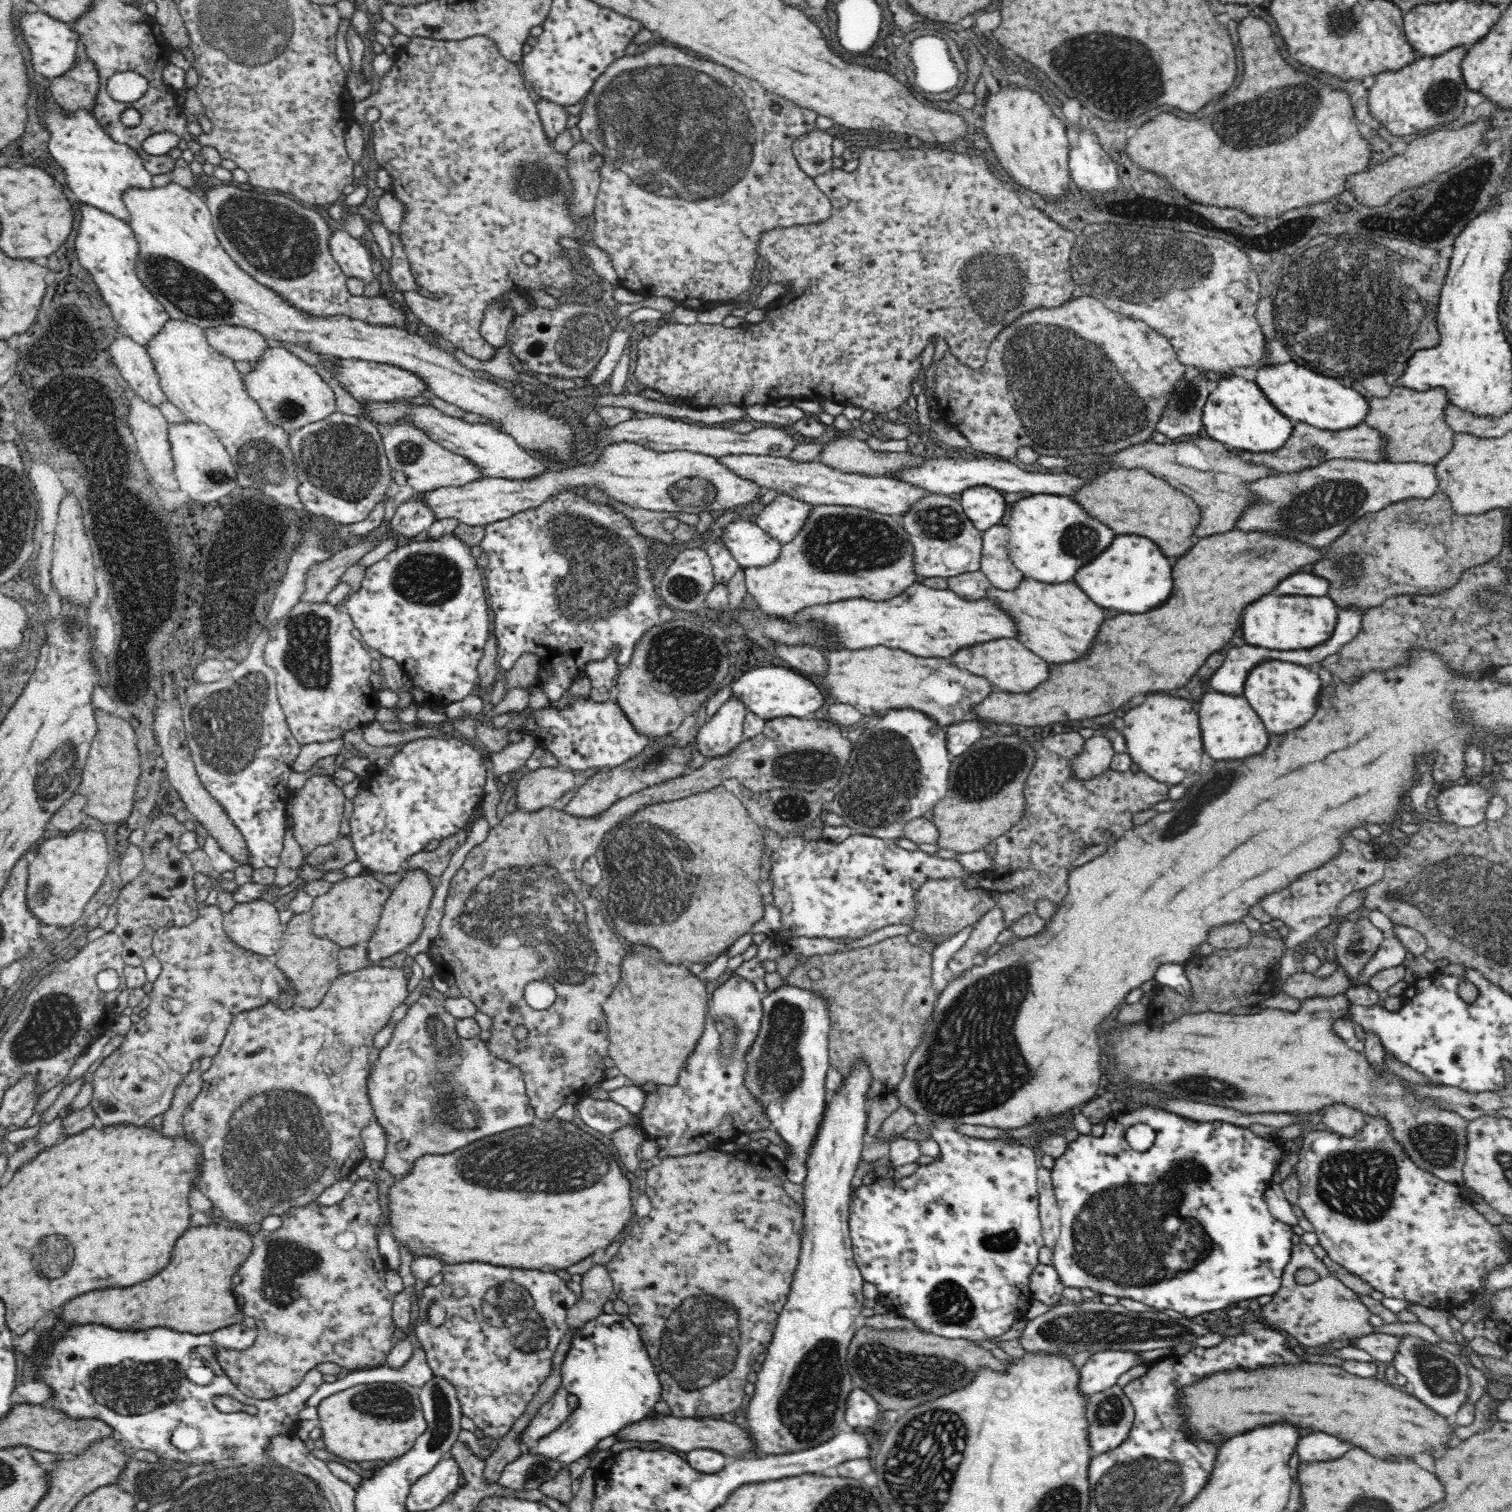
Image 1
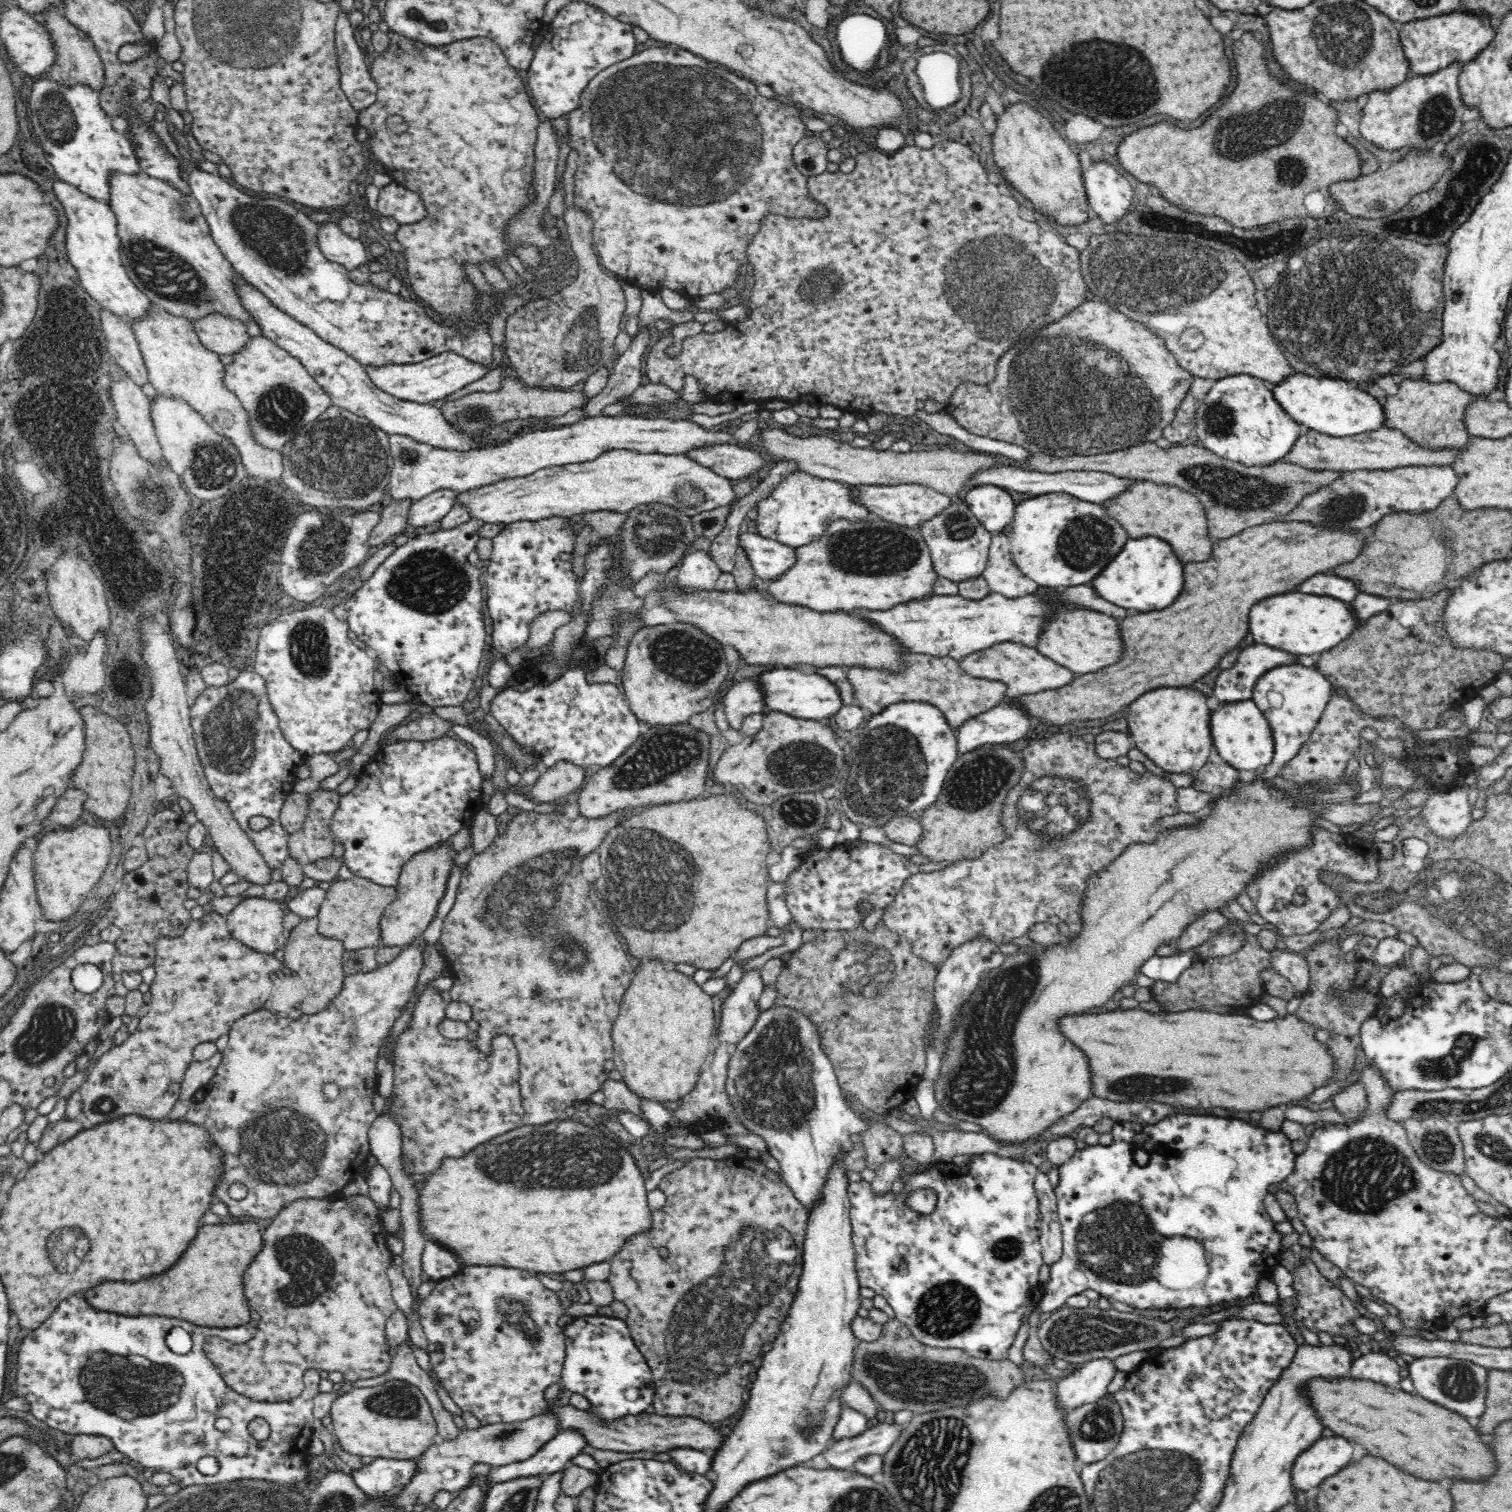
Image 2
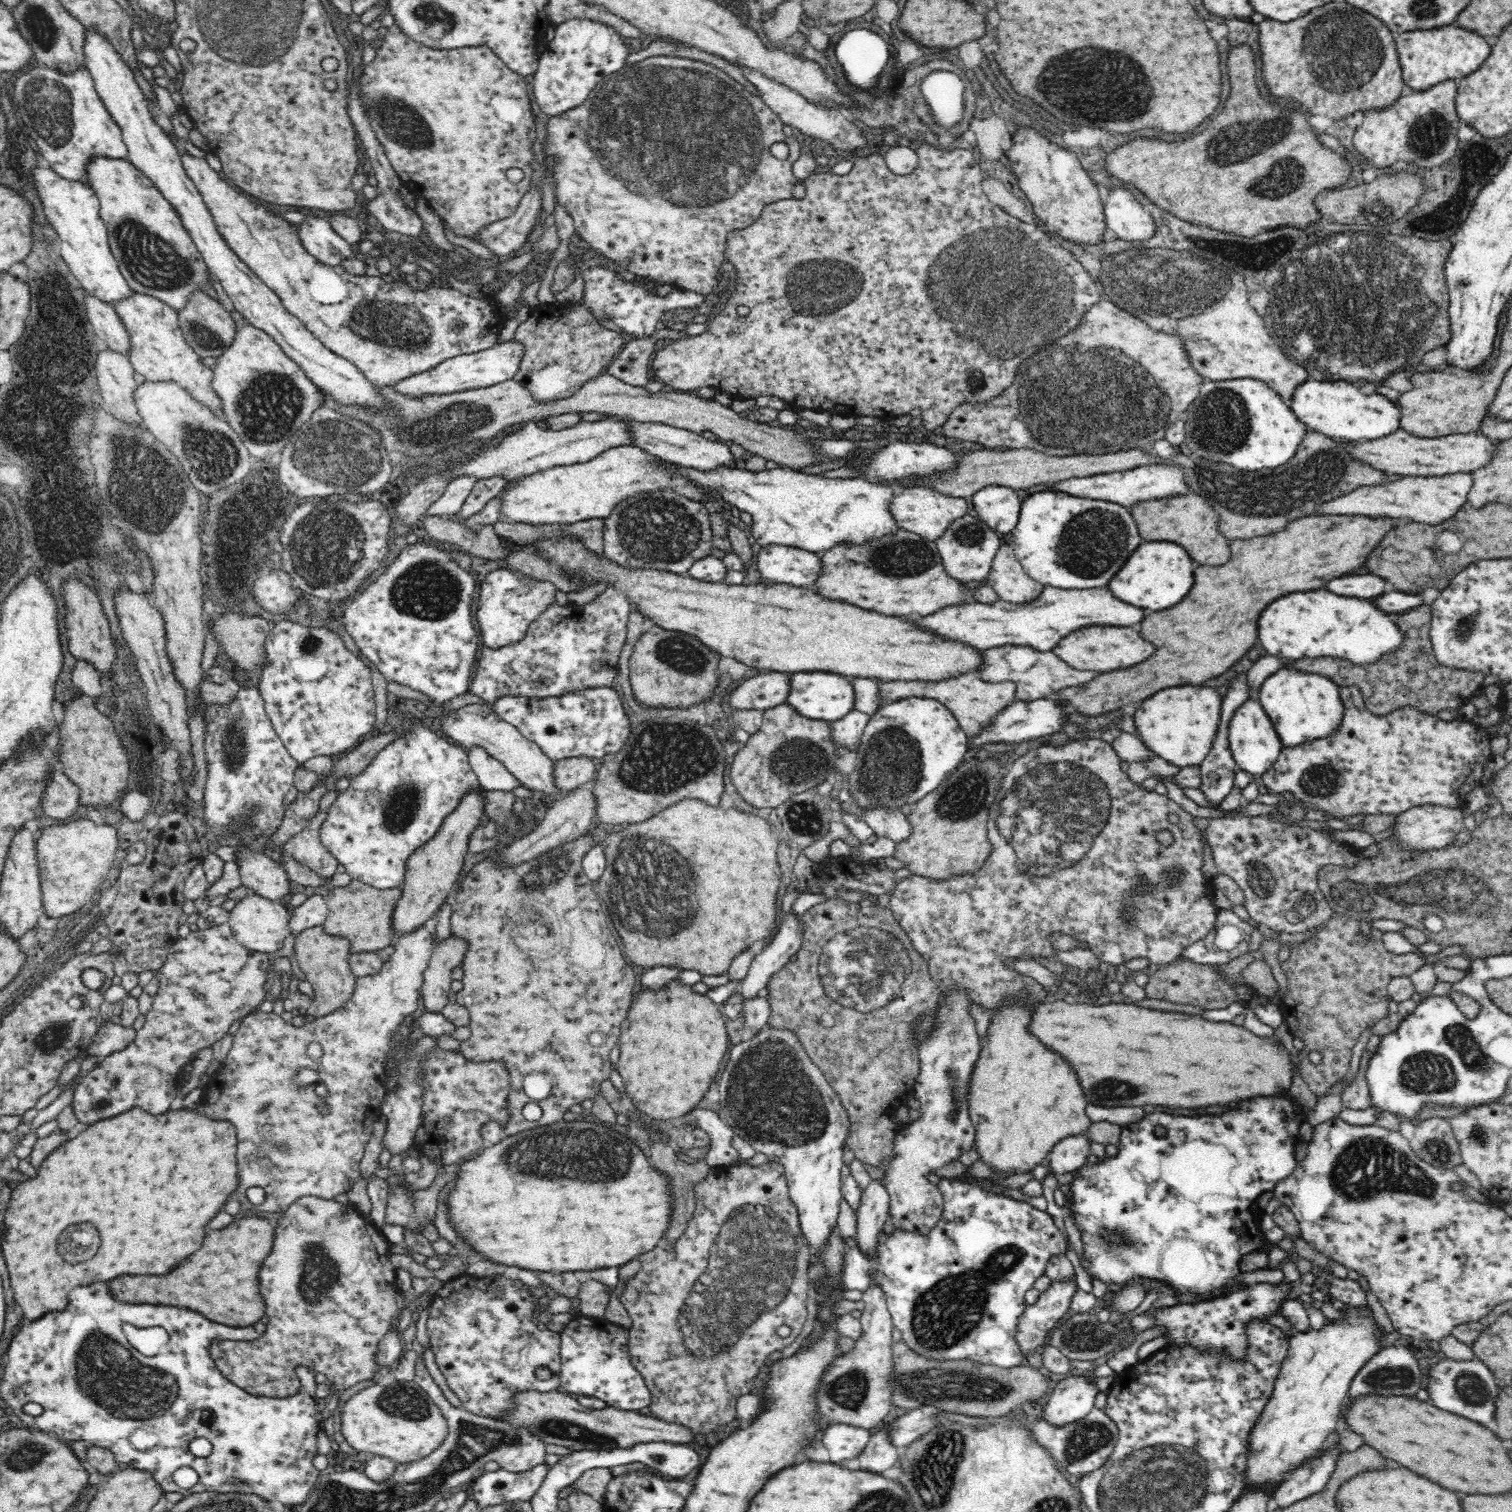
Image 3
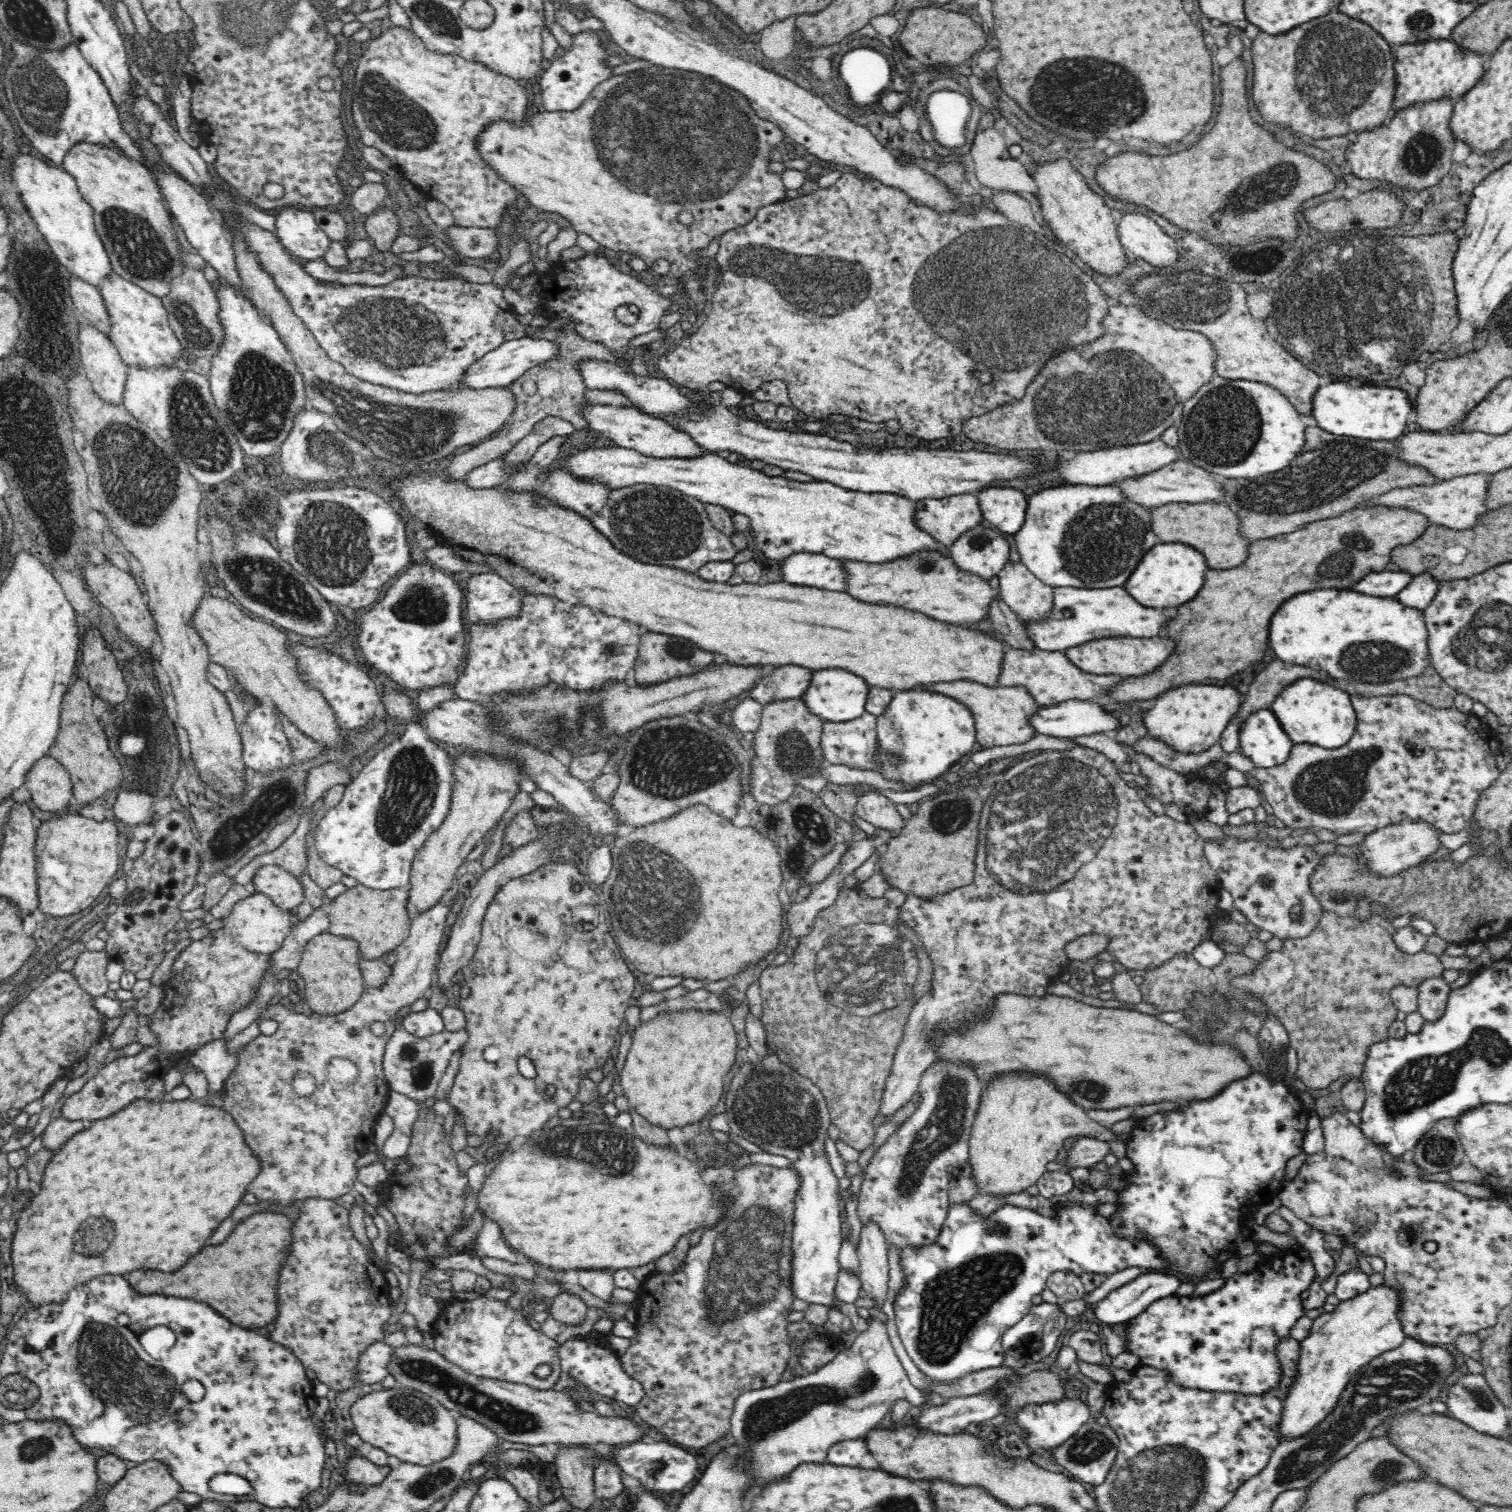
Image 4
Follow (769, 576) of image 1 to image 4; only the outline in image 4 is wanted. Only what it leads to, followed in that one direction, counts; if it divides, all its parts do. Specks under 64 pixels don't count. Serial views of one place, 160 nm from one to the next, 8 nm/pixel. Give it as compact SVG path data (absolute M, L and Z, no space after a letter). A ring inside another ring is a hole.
M927 549L908 553L892 560L870 564L862 560L839 559L846 576L846 592L866 604L890 604L904 610L920 612L934 620L972 622L988 616L988 603L998 596L986 580L960 572L944 551Z

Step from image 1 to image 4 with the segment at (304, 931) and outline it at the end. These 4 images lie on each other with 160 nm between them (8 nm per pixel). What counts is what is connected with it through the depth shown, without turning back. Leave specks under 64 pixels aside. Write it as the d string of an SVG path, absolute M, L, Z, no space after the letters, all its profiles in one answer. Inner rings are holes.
M329 931L310 937L296 968L304 984L303 1001L318 1015L334 1015L353 1005L365 989L358 961L358 942Z

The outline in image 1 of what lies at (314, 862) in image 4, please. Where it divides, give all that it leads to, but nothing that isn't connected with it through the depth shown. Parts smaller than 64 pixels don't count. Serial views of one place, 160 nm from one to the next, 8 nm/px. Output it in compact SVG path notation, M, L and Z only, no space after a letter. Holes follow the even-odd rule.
M326 774L310 776L302 789L292 794L289 802L289 812L293 822L291 829L305 856L308 856L318 846L331 843L338 838L345 800L342 787L338 788L332 777Z

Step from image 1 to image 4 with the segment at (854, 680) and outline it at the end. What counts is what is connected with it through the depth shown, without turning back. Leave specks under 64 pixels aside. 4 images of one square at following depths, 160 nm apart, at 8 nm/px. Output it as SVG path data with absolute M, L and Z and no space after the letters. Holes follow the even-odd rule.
M956 680L946 684L922 684L920 688L960 702L971 714L976 743L985 748L1024 744L1036 736L1033 728L1027 723L1027 716L1031 715L1039 705L1034 702L1024 686L984 686L972 680Z

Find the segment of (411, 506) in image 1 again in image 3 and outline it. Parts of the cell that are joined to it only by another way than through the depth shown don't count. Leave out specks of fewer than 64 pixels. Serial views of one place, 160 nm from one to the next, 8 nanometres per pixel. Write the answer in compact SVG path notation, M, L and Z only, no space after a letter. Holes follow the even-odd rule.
M467 476L450 481L444 492L426 509L425 515L446 518L455 516L474 483L475 480Z

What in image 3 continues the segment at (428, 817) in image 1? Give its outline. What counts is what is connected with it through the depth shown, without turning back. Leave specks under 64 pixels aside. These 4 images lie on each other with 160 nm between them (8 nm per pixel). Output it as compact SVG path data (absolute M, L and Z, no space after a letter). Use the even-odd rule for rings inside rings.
M421 715L416 720L411 719L408 722L408 727L404 735L378 752L376 758L372 760L372 763L364 769L363 772L351 777L348 788L339 795L336 802L334 802L327 811L328 816L326 816L325 823L322 824L322 828L319 832L322 844L325 844L326 849L336 857L338 863L346 868L345 872L354 880L362 881L363 883L379 889L401 888L405 877L405 864L409 856L412 856L414 851L424 846L424 844L428 843L429 840L437 834L442 824L445 823L446 817L450 816L450 814L458 808L458 804L461 804L466 795L469 795L470 792L477 792L478 788L482 788L476 773L470 766L466 750L462 750L462 748L457 748L454 744L450 744L441 733L430 729L428 724L429 721L424 720Z

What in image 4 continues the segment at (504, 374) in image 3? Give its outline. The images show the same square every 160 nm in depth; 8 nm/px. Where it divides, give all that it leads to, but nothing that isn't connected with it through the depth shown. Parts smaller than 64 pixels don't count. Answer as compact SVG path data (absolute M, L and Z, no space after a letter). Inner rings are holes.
M526 336L506 340L506 342L499 344L498 348L483 354L474 360L473 363L467 365L461 376L459 376L457 384L460 387L470 387L473 389L510 386L529 368L549 359L554 356L556 352L556 345L547 340L530 340Z

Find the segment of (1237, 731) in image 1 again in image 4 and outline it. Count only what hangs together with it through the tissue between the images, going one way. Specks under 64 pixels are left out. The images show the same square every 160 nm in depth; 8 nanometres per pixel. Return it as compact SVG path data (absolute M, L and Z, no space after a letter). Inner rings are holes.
M1269 708L1254 709L1245 716L1239 739L1238 752L1250 760L1254 768L1282 764L1294 746Z

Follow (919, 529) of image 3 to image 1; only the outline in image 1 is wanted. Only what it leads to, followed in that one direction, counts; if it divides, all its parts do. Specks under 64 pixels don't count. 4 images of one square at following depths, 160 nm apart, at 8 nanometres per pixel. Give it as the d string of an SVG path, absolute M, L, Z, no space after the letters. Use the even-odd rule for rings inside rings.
M726 455L718 457L718 460L736 471L738 475L754 480L766 490L774 489L780 494L791 496L812 507L816 505L855 506L880 514L900 516L906 512L911 502L930 493L886 476L875 477L862 473L844 472L820 460L800 461L794 456L756 455Z

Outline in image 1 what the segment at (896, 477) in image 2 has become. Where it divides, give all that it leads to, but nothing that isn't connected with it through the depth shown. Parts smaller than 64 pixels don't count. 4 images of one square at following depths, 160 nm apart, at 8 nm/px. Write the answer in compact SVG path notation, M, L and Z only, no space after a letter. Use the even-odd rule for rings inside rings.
M842 436L838 439L834 439L828 444L826 448L822 450L819 460L822 463L830 465L838 470L844 472L862 473L870 476L882 477L886 475L888 471L894 471L894 469L906 467L907 465L916 465L919 461L925 459L924 456L912 454L911 451L907 452L882 452L876 451L868 447L865 440L858 440L855 438L848 438Z

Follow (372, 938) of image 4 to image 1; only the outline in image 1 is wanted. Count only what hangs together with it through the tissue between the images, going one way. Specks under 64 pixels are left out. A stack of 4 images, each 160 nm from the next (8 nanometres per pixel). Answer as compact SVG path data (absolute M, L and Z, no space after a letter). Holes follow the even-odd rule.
M358 875L348 877L346 880L333 883L328 892L315 896L311 909L311 931L318 937L331 940L339 947L349 947L352 945L365 944L370 940L383 910L384 903L391 895L390 888L382 881L368 875Z

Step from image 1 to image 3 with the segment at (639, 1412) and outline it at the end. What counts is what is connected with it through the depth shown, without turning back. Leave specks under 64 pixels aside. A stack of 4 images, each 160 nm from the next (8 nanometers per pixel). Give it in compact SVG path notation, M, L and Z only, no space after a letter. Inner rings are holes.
M577 1314L561 1332L561 1384L559 1390L601 1400L606 1407L623 1411L642 1410L651 1403L651 1392L630 1359L630 1333L625 1326L606 1318ZM544 1461L520 1472L510 1472L503 1468L492 1472L484 1470L471 1485L469 1493L479 1508L500 1501L530 1501L549 1470L550 1466Z

